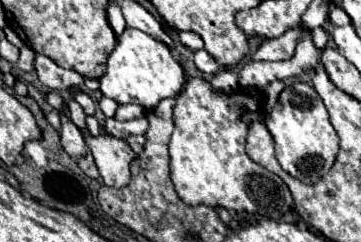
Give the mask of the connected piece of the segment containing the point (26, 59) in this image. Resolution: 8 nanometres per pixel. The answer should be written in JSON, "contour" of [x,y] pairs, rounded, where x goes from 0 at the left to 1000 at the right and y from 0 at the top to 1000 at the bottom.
{"contour":[[[66,186],[66,194],[55,202],[55,244],[50,244],[44,269],[50,269],[61,293],[89,293],[89,277],[94,277],[94,227],[100,227],[100,219],[94,219],[83,194]]]}

